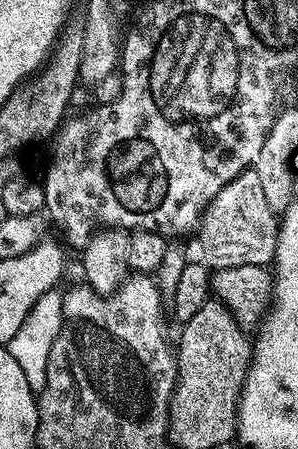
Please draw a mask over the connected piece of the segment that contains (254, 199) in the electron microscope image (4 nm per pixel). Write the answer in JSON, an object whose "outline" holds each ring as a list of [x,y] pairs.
{"outline":[[[248,170],[233,178],[233,182],[229,182],[229,186],[225,186],[221,194],[217,194],[217,198],[203,211],[197,237],[199,236],[204,250],[207,251],[206,259],[216,269],[267,266],[275,259],[280,223],[280,217],[271,209],[265,198],[261,178],[257,178],[255,171]]]}

